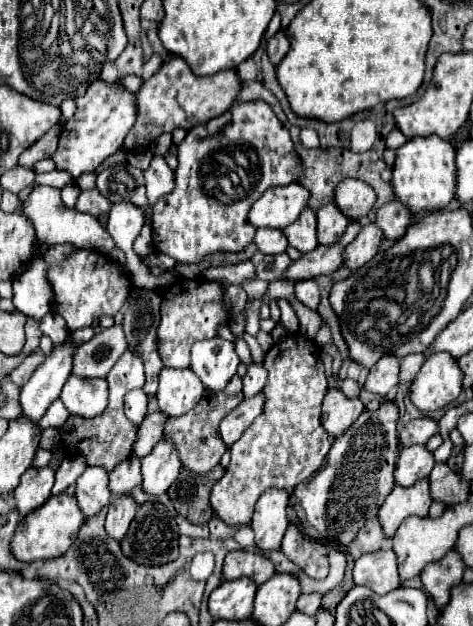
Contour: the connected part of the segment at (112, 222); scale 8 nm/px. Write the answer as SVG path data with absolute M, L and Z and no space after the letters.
M133 202L113 204L109 212L107 232L115 240L115 246L125 252L125 256L133 252L133 242L143 228L143 218L143 210Z

